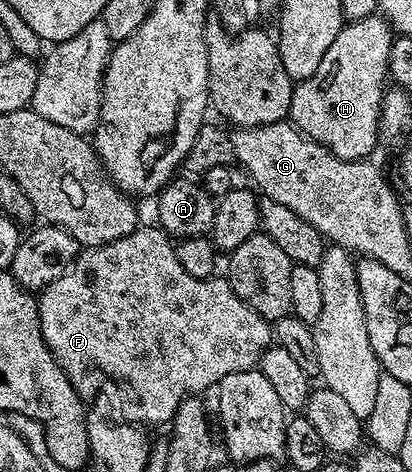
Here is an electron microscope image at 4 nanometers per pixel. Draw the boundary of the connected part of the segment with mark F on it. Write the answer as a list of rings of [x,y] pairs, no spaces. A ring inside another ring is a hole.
[[[156,225],[144,226],[132,230],[127,236],[106,246],[82,249],[77,259],[71,264],[71,268],[67,268],[67,272],[63,272],[63,276],[59,276],[59,280],[55,280],[50,286],[46,286],[44,290],[40,291],[37,298],[37,311],[43,340],[55,356],[57,363],[63,368],[67,380],[71,380],[71,384],[80,398],[90,400],[89,398],[97,398],[102,394],[106,404],[114,410],[112,413],[120,421],[132,422],[142,428],[150,428],[149,426],[161,426],[164,422],[165,425],[172,423],[179,404],[185,398],[204,395],[204,390],[212,391],[231,372],[254,369],[260,363],[263,352],[268,350],[271,345],[271,326],[263,316],[259,316],[259,312],[247,308],[247,304],[243,304],[243,300],[239,300],[239,296],[235,296],[235,292],[224,277],[196,278],[190,276],[179,265],[177,252],[169,235]]]

